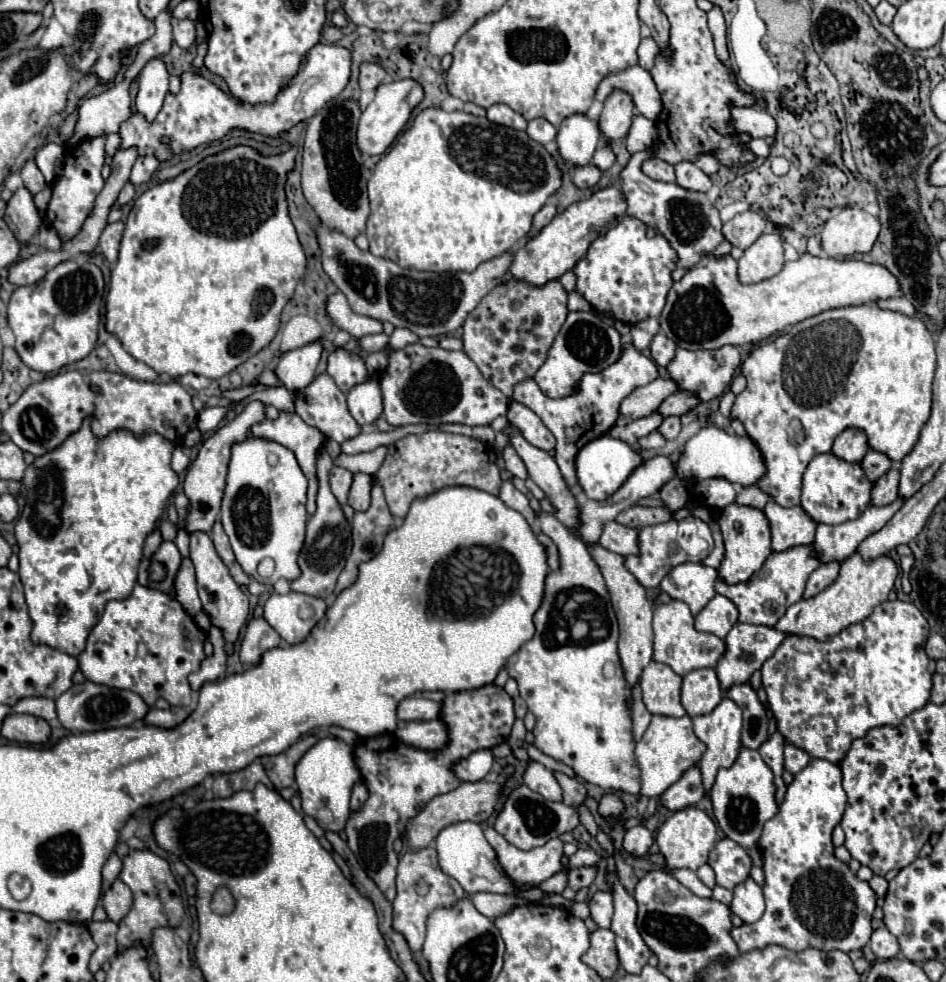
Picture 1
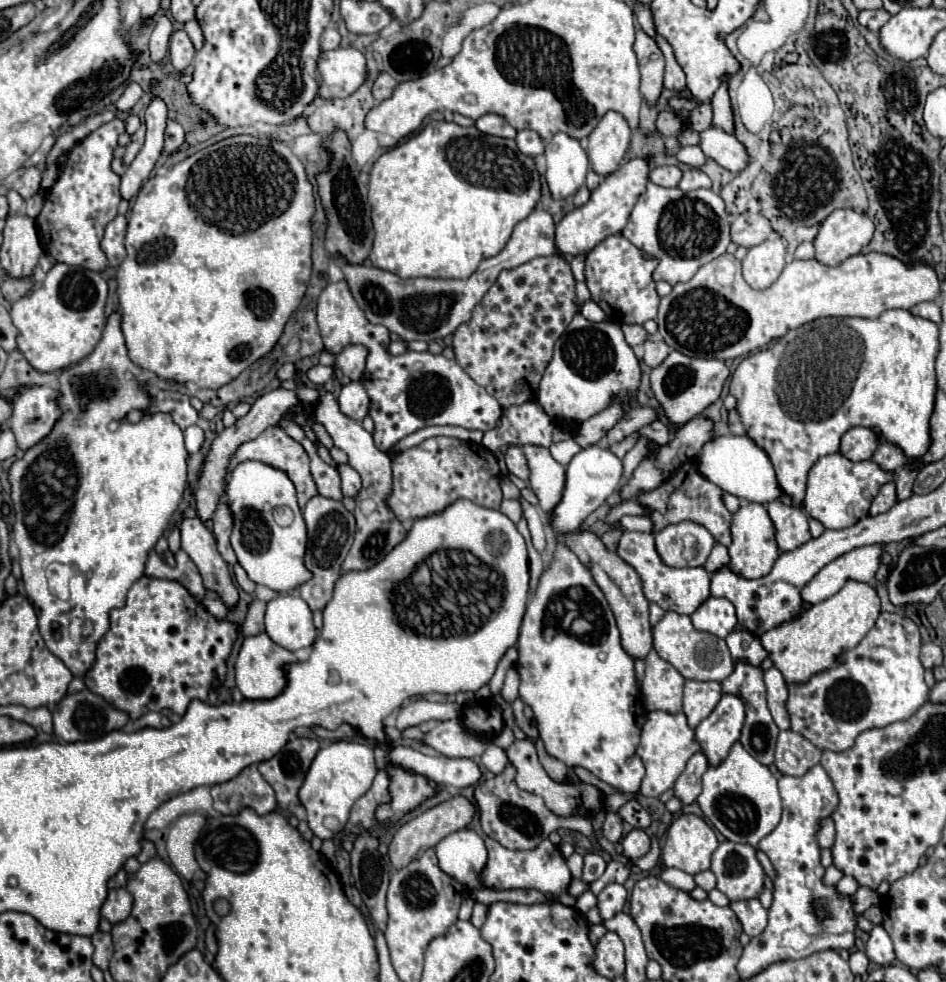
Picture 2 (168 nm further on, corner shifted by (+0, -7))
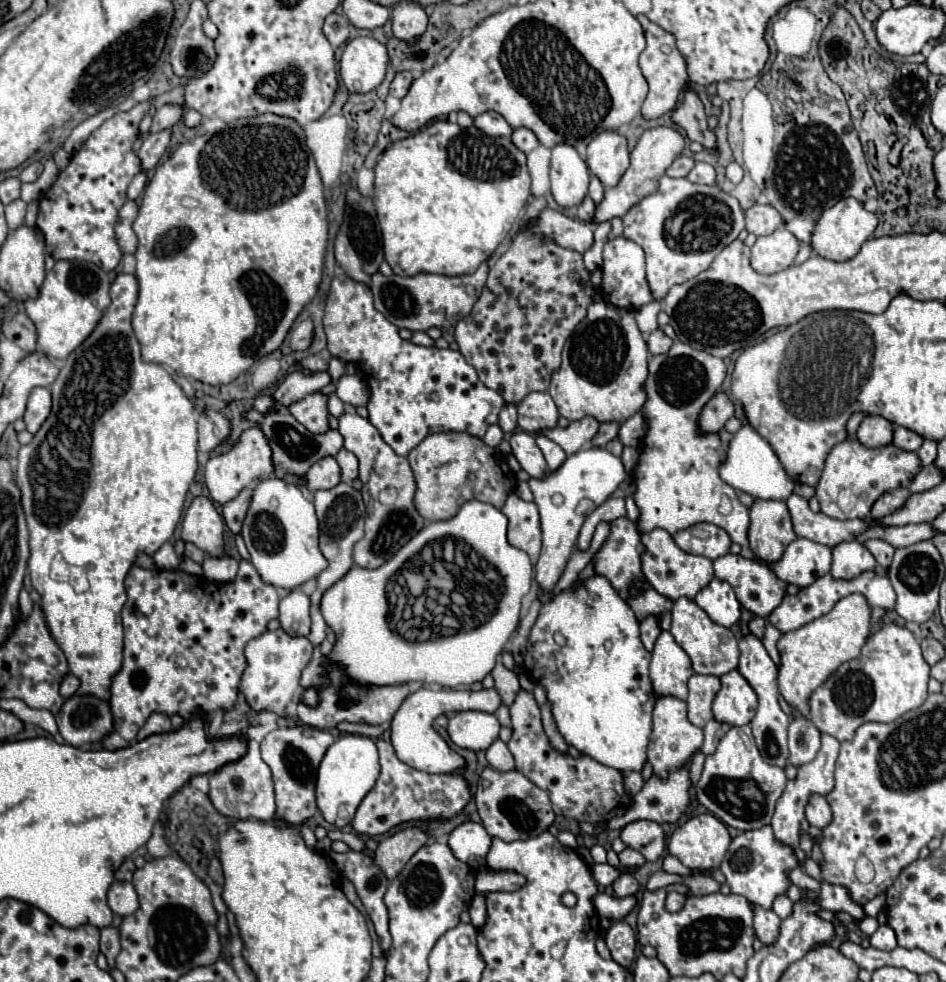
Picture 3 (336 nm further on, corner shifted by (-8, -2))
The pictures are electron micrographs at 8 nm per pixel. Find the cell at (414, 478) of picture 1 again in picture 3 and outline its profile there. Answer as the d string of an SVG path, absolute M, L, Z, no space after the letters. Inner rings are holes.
M464 432L430 434L408 454L408 460L418 486L414 498L416 510L430 522L452 518L462 502L470 498L492 504L500 510L514 486L514 474L508 468L504 454Z

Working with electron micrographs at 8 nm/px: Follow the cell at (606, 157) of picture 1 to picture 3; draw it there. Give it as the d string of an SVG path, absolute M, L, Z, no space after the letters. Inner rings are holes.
M592 178L592 180L590 180L588 196L594 200L594 204L596 204L596 206L602 202L602 198L604 198L604 186L598 182L598 178Z

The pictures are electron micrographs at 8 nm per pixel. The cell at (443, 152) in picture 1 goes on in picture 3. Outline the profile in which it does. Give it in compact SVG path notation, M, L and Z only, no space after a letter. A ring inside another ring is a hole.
M438 120L394 142L380 156L374 172L374 206L384 240L384 258L398 276L414 276L418 272L462 276L476 272L508 236L518 212L530 196L526 154L520 152L510 138L492 138L474 126L460 128L446 120Z

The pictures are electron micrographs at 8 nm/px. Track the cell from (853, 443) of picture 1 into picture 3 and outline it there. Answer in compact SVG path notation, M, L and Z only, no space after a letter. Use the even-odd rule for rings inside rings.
M864 416L858 428L858 440L868 448L886 446L892 442L894 424L882 416Z

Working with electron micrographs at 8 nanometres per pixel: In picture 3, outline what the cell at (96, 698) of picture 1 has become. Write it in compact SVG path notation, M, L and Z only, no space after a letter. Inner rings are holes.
M70 696L58 716L58 732L70 746L98 744L106 734L114 732L110 706L94 696Z

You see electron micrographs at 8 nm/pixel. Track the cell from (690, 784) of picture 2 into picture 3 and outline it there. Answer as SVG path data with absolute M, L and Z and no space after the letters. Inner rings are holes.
M710 720L704 726L704 744L702 744L702 752L704 754L712 754L720 742L720 738L730 730L730 724L726 722L718 722L718 720Z

